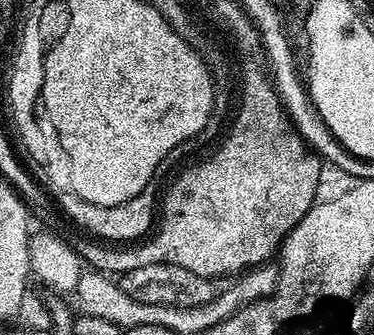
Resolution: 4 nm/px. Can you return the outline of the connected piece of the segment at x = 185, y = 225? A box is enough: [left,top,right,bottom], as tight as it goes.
[72,66,323,278]

